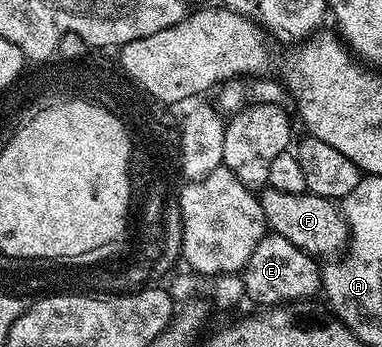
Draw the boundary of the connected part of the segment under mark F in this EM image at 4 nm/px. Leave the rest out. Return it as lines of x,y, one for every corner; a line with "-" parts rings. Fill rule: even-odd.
269,186
261,192
260,198
266,226
273,234
288,237
292,245
304,249
315,257
323,257
322,255
334,257
343,250
348,239
346,219
335,200
309,193
280,193

